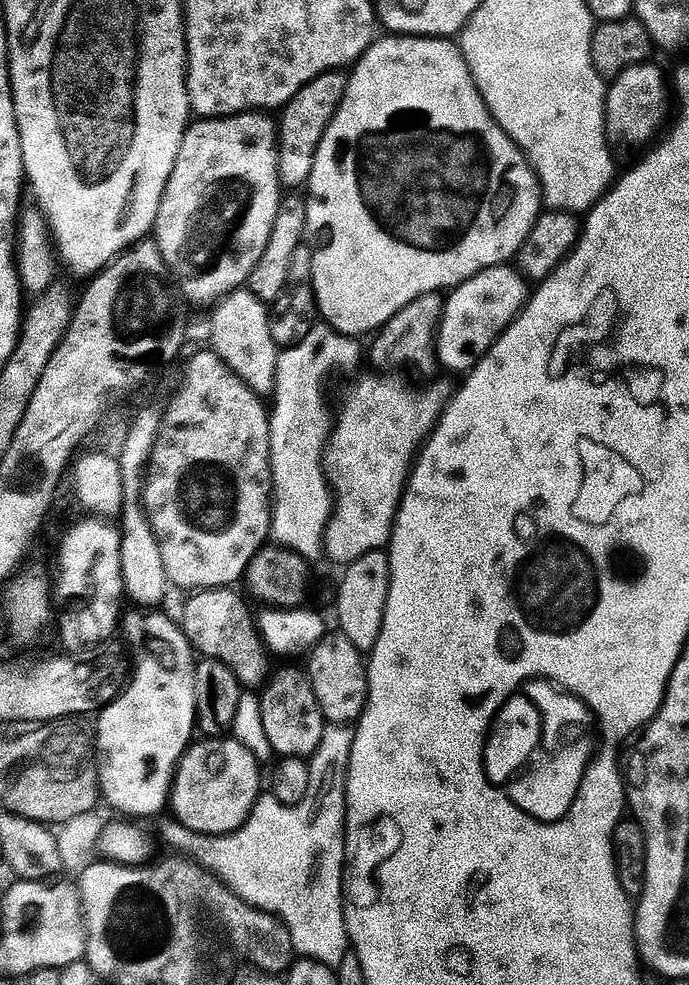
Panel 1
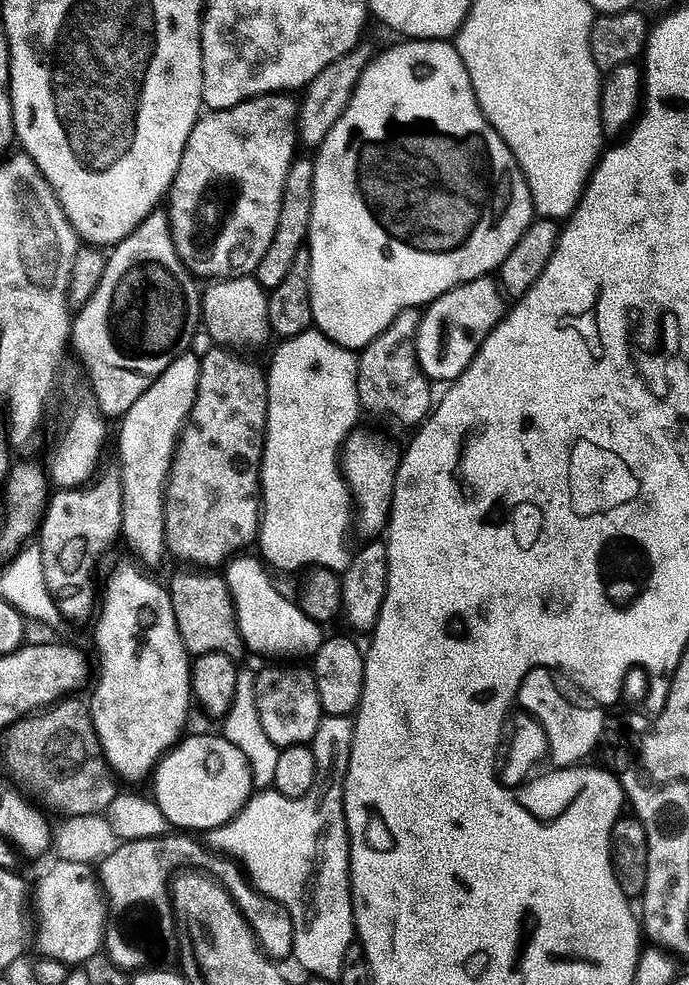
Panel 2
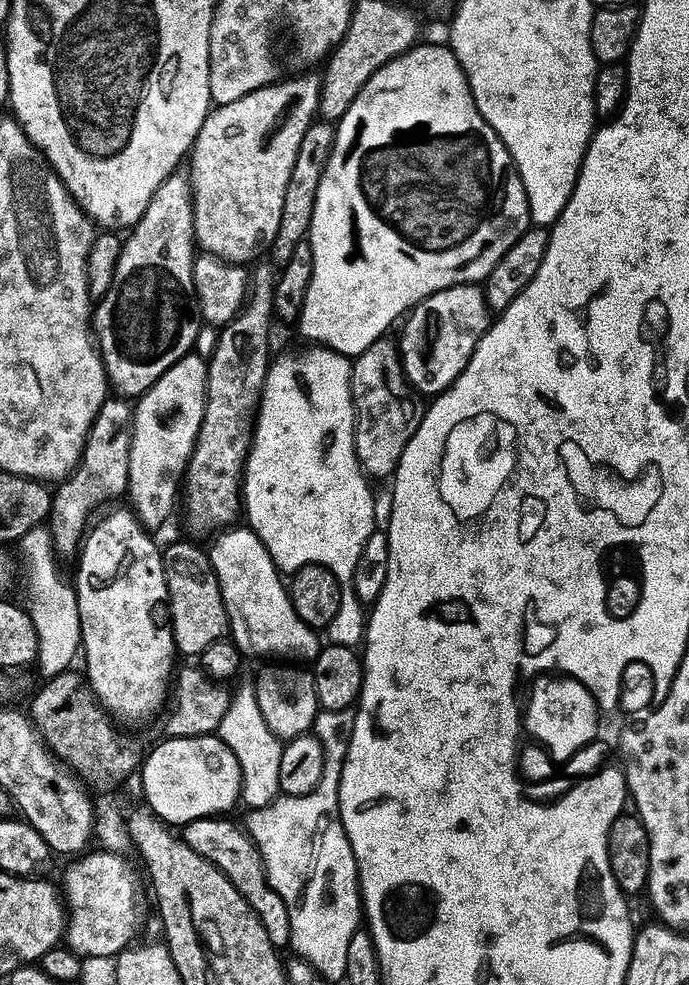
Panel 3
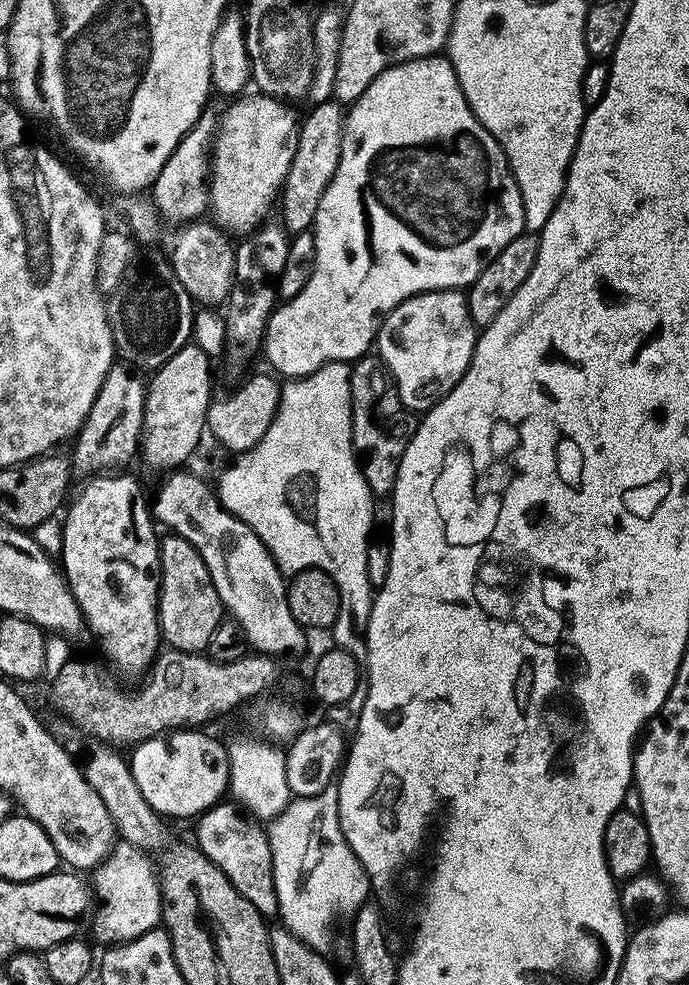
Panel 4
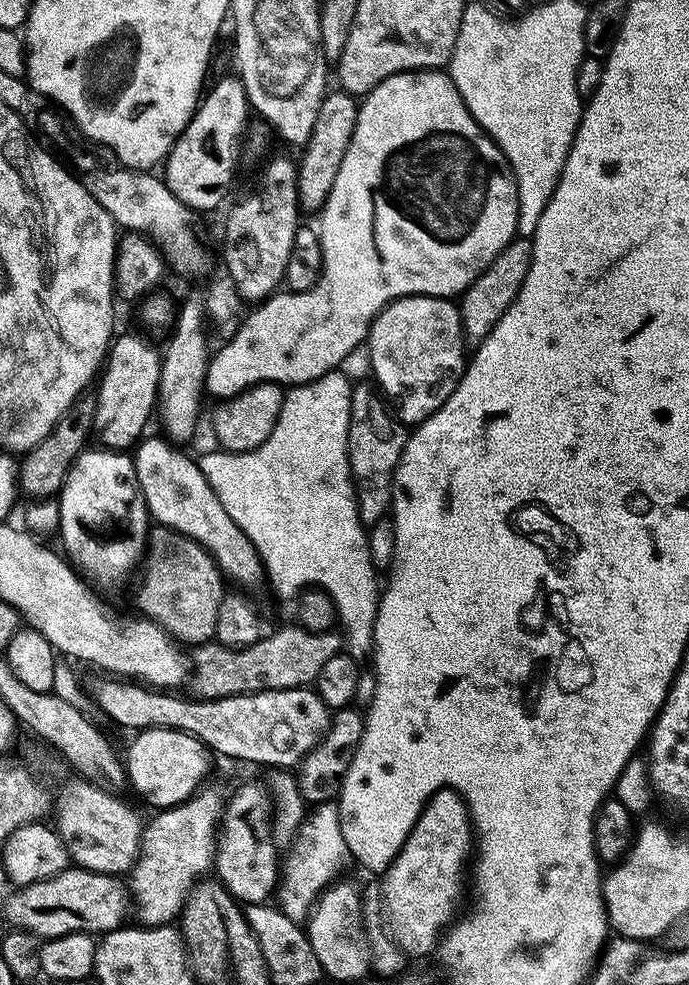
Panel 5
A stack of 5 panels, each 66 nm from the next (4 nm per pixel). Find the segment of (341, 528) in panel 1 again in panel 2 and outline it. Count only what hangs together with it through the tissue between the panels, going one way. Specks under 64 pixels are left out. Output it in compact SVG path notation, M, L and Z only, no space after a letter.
M357 430L348 437L342 453L344 481L352 492L354 524L364 538L376 538L387 529L392 519L392 499L396 493L396 476L400 472L401 449L396 449L376 432Z

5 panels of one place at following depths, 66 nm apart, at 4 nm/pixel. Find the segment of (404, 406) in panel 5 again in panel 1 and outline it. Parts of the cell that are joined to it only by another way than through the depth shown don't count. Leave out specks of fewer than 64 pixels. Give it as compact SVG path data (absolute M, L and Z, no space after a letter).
M511 265L488 267L457 285L447 293L444 301L444 313L440 319L440 330L434 337L434 356L444 368L452 372L467 374L480 363L489 350L496 345L496 340L511 326L524 310L525 304L530 299L530 286L524 274Z

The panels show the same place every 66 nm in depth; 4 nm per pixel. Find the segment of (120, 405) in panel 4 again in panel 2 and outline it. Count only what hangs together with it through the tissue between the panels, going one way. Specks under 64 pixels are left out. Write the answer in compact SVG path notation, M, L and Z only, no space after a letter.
M112 470L102 476L83 488L57 491L48 501L48 512L38 533L49 592L60 608L61 617L76 624L93 623L98 612L98 588L96 592L92 579L100 559L115 546L116 539L121 539L124 530L120 473Z

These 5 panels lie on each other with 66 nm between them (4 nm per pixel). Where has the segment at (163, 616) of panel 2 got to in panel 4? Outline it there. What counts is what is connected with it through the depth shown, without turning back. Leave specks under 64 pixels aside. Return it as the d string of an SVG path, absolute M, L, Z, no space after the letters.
M101 474L89 479L80 497L71 501L72 509L71 504L67 509L68 520L63 521L62 571L68 581L68 589L82 610L87 631L100 639L105 658L122 675L143 677L153 667L162 648L159 605L162 540L156 537L158 524L150 511L149 497L148 500L144 497L143 486L128 475L132 474Z

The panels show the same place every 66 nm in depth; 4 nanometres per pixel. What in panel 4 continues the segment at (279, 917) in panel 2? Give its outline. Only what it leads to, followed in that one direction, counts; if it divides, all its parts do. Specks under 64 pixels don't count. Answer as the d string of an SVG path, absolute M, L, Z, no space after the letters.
M221 802L199 817L196 828L196 840L200 851L204 852L206 858L219 870L225 872L226 878L255 906L265 918L280 916L280 903L276 893L274 882L274 862L272 861L272 847L268 841L267 831L251 815L245 814L235 803Z

